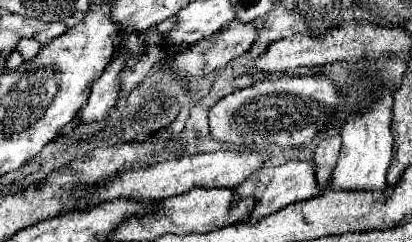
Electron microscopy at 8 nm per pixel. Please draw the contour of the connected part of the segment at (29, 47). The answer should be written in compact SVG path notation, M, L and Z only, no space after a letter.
M20 39L20 43L18 43L18 47L16 47L16 51L20 51L20 55L24 57L24 61L30 61L32 57L36 57L38 55L38 51L40 51L40 43L36 43L34 39Z

